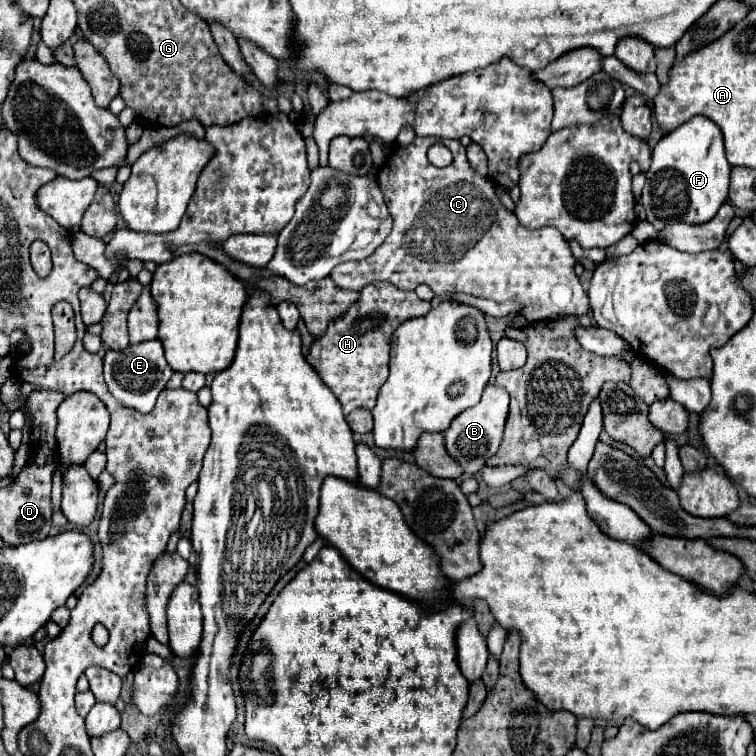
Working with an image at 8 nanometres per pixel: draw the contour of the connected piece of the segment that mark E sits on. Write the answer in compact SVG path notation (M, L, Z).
M158 339L146 341L142 345L128 345L124 351L108 351L104 357L104 379L110 393L124 407L140 413L150 413L158 393L164 389L170 375L172 369L164 359L164 351Z

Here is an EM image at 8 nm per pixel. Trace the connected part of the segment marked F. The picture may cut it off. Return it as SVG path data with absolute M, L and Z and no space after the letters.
M696 115L674 131L666 133L652 151L652 165L646 173L642 205L646 219L656 231L668 223L704 223L716 215L726 201L730 183L730 165L724 153L720 127L708 117Z

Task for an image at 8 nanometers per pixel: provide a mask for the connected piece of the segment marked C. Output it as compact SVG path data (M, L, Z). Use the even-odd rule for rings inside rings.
M416 137L408 147L394 145L392 155L380 167L378 185L394 219L392 233L370 257L338 265L330 273L330 279L336 283L336 287L360 293L370 283L390 281L398 289L414 291L420 283L424 283L436 295L450 295L454 291L462 291L496 303L518 301L522 305L520 313L528 319L528 323L554 319L558 315L588 315L590 299L578 275L574 273L576 259L564 237L552 227L544 227L540 231L528 231L520 227L516 215L508 213L498 201L494 183L488 177L480 177L472 171L466 159L466 149L460 145L460 141L440 137ZM436 143L444 143L454 155L454 161L444 169L430 165L430 161L426 159L428 147ZM466 241L476 243L464 253Z

